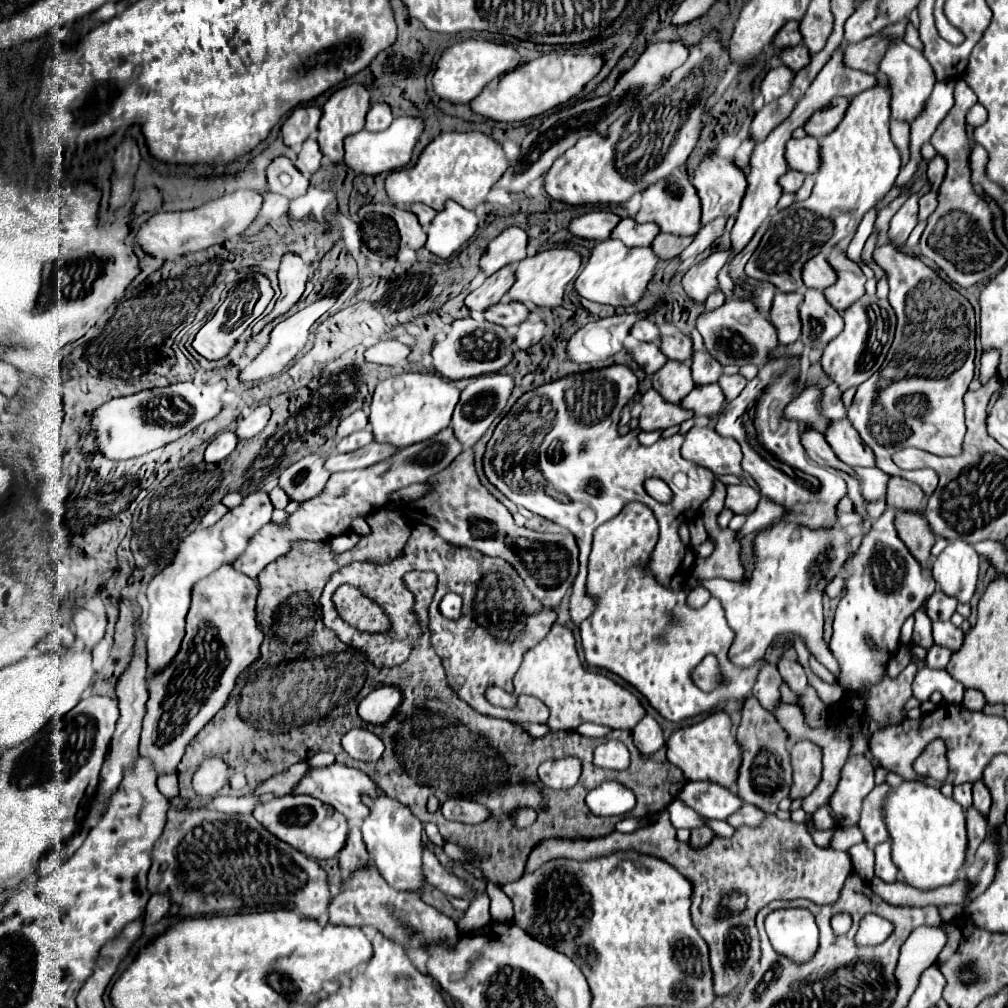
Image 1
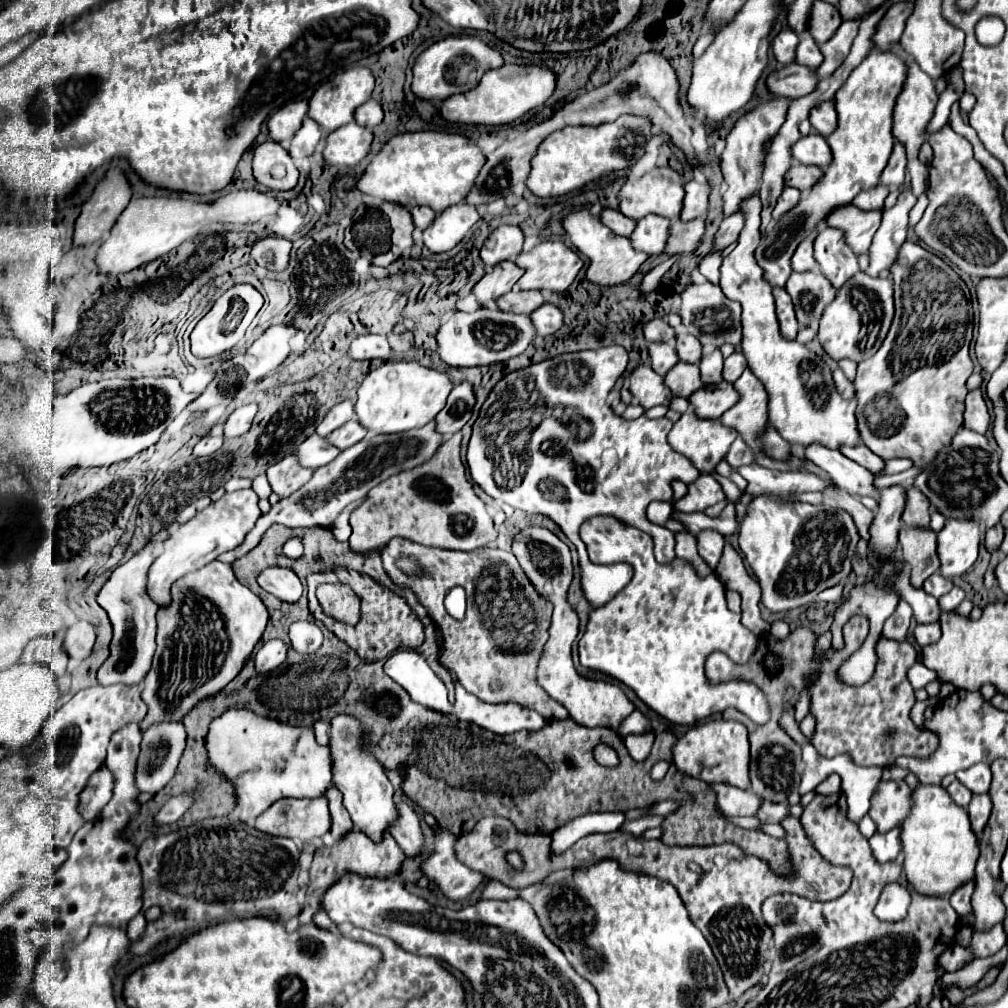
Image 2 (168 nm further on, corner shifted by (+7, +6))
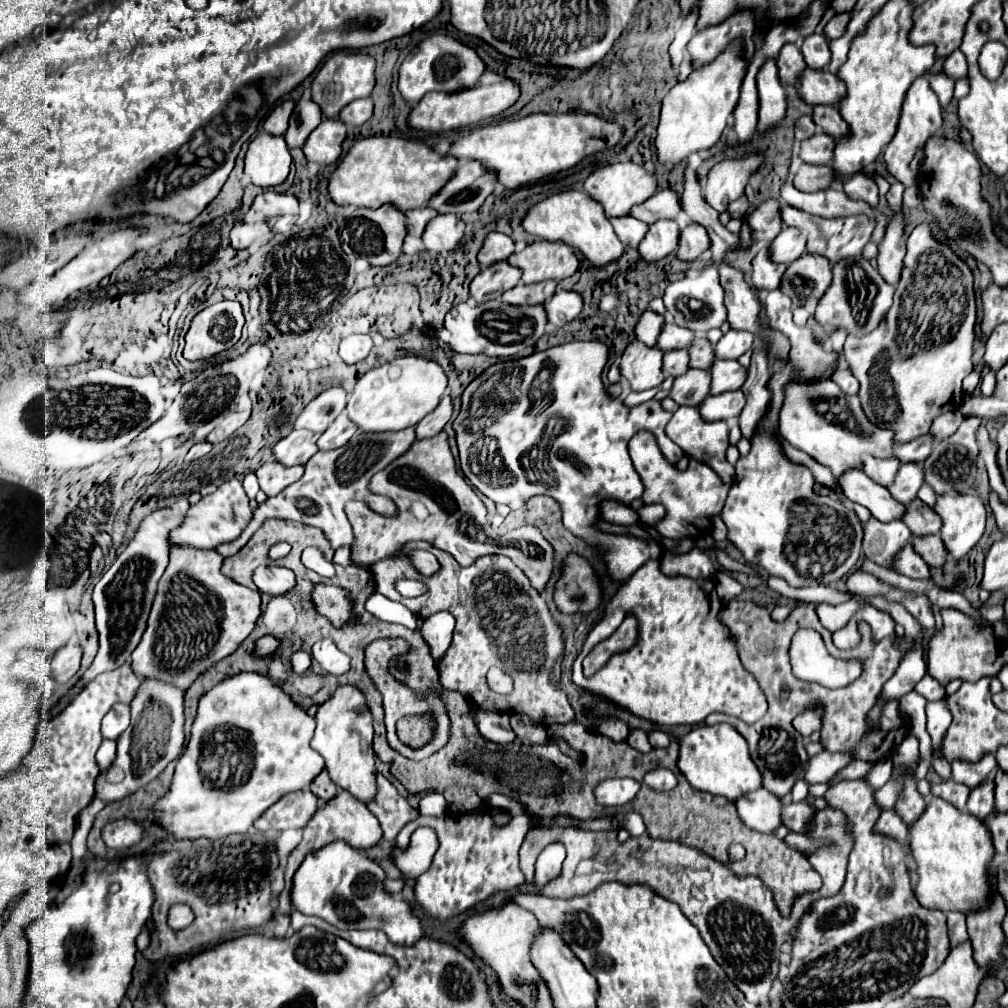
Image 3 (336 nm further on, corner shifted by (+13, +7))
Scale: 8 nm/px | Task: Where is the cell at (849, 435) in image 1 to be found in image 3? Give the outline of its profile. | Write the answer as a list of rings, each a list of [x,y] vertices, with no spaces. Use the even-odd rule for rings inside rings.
[[[863,457],[863,473],[867,473],[871,479],[875,479],[879,485],[889,487],[895,481],[895,475],[901,467],[901,461],[897,459],[877,459],[877,457]]]

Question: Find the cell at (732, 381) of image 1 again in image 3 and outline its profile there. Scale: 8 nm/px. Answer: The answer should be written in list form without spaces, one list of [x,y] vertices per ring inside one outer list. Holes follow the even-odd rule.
[[[729,329],[715,345],[717,359],[739,359],[753,345],[753,335],[747,331]]]

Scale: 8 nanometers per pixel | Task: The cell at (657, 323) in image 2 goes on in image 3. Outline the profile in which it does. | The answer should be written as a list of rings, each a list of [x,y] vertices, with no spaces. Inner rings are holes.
[[[671,321],[665,323],[661,335],[659,335],[659,341],[657,341],[657,347],[663,349],[663,351],[669,351],[669,349],[687,349],[693,341],[693,333],[691,329],[683,329],[683,327],[677,327],[673,325]]]

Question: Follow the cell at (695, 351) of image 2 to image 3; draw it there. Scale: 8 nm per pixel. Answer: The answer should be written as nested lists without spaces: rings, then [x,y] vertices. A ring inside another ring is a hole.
[[[695,337],[695,341],[691,341],[689,353],[691,353],[691,367],[711,369],[715,361],[715,353],[713,353],[713,345],[705,337]]]

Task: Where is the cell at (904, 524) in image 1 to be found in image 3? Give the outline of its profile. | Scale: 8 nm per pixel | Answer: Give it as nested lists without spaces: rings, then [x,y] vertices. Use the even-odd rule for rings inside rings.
[[[939,535],[935,537],[913,537],[915,549],[919,549],[919,555],[927,561],[929,567],[941,567],[947,557],[947,549]]]

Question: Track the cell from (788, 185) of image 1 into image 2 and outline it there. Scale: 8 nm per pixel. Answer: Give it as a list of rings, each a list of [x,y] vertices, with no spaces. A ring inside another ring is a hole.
[[[793,164],[785,174],[785,186],[793,186],[805,192],[813,186],[813,182],[817,182],[817,178],[821,178],[821,168]]]

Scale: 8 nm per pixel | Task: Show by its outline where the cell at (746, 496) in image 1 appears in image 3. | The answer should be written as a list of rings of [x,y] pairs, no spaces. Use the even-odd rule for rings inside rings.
[[[649,431],[635,433],[635,437],[629,441],[629,455],[631,455],[631,461],[637,469],[637,473],[643,479],[643,485],[645,485],[645,493],[641,497],[643,503],[645,505],[661,503],[665,507],[665,517],[655,523],[655,529],[663,537],[695,539],[695,537],[699,537],[699,535],[703,535],[711,529],[713,517],[717,513],[721,513],[731,485],[723,483],[721,477],[709,465],[691,459],[689,467],[685,471],[679,471],[675,465],[671,465],[663,457],[663,453],[661,453],[661,449],[655,441],[655,435],[649,433]],[[679,475],[687,475],[685,481]],[[707,509],[709,509],[709,513],[707,513]]]

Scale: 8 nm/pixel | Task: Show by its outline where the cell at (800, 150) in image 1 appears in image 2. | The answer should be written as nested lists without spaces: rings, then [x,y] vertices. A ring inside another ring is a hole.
[[[809,134],[809,136],[799,138],[791,146],[791,150],[793,150],[793,158],[807,166],[825,168],[831,162],[831,150],[829,150],[825,138],[819,134]]]

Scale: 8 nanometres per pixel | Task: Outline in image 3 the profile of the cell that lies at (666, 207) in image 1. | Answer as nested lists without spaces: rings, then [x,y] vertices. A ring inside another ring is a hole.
[[[611,163],[611,165],[605,165],[605,167],[597,167],[583,181],[583,189],[603,205],[607,217],[623,217],[623,215],[627,215],[627,209],[631,209],[633,205],[643,203],[647,197],[655,195],[657,183],[655,183],[653,175],[649,171],[645,171],[641,165]]]

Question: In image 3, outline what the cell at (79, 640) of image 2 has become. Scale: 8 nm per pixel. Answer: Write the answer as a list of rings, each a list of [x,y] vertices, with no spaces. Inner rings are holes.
[[[65,645],[63,649],[59,649],[53,657],[53,663],[51,663],[53,681],[57,685],[67,683],[79,671],[79,661],[81,661],[81,647]]]

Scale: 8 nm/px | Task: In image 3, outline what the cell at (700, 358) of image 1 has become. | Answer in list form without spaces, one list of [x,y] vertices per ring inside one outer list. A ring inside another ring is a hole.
[[[717,359],[715,365],[711,367],[711,373],[713,373],[711,395],[737,391],[747,381],[747,369],[739,361],[733,361],[733,359],[731,361]]]

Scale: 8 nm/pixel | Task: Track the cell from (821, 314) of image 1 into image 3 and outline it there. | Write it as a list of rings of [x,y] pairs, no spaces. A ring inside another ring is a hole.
[[[803,253],[787,265],[781,279],[781,291],[791,297],[793,305],[809,305],[819,301],[831,283],[829,259],[815,253]]]

